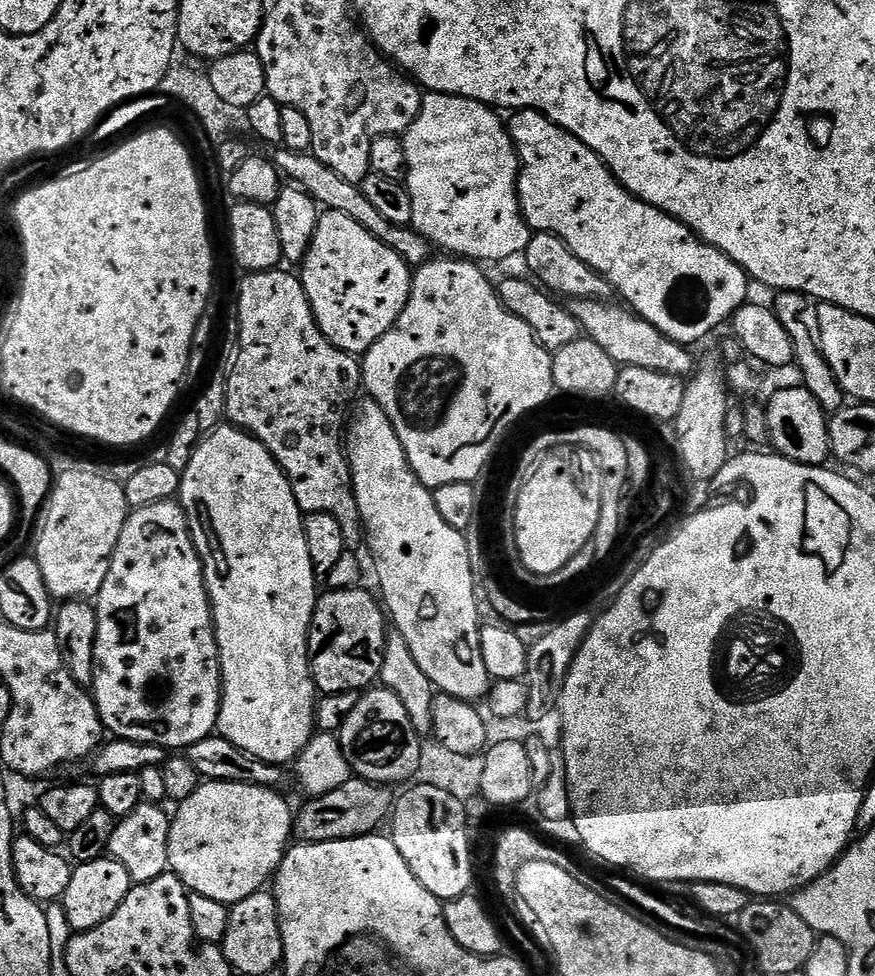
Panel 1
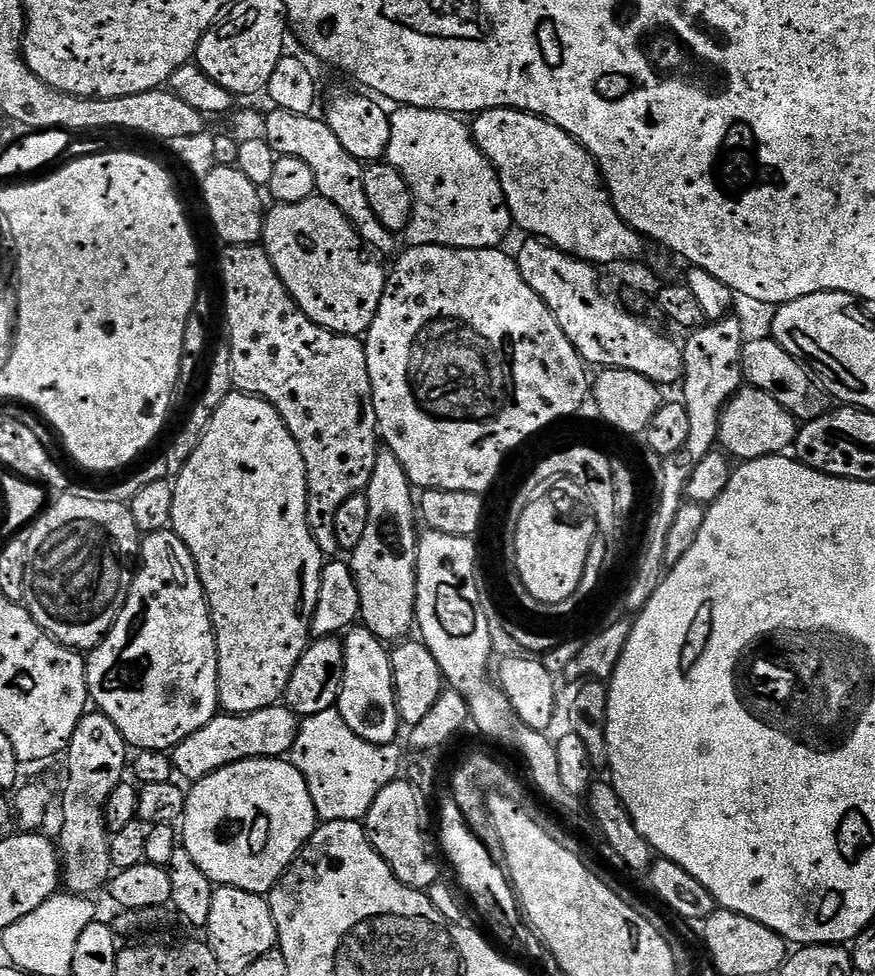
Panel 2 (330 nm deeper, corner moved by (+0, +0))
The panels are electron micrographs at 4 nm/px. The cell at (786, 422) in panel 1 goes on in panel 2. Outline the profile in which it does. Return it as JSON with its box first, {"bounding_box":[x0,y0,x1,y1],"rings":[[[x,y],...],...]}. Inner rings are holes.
{"bounding_box":[718,386,797,461],"rings":[[[744,386],[728,401],[720,416],[718,444],[729,457],[737,461],[761,460],[763,456],[775,456],[791,449],[796,443],[797,431],[796,417],[791,416],[774,398],[770,398],[770,394]]]}

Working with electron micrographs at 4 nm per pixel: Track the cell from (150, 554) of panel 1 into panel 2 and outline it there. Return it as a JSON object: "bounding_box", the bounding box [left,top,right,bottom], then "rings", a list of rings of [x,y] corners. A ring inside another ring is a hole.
{"bounding_box":[86,530,220,752],"rings":[[[171,530],[147,533],[140,545],[138,567],[132,577],[132,584],[128,587],[126,602],[121,606],[120,613],[116,615],[116,620],[113,622],[108,635],[105,636],[103,642],[97,648],[91,649],[90,655],[86,660],[88,695],[91,703],[99,711],[104,712],[106,718],[110,718],[110,722],[114,722],[114,726],[118,726],[118,730],[123,734],[125,742],[133,749],[142,752],[146,750],[168,752],[177,748],[190,734],[194,734],[194,730],[202,730],[202,726],[206,726],[206,722],[210,722],[217,716],[220,708],[219,661],[218,650],[216,649],[216,631],[212,629],[212,611],[208,608],[207,598],[204,597],[204,587],[200,581],[200,575],[190,550],[186,550],[182,538],[178,538],[176,533]]]}

